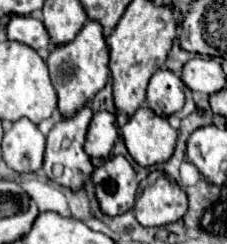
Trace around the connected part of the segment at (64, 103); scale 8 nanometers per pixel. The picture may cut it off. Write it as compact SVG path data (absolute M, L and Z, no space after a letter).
M88 20L72 42L52 48L46 64L50 70L50 80L58 92L58 110L62 116L72 116L86 102L90 102L98 90L104 88L110 78L108 56L108 44L102 34L102 26L96 20Z

